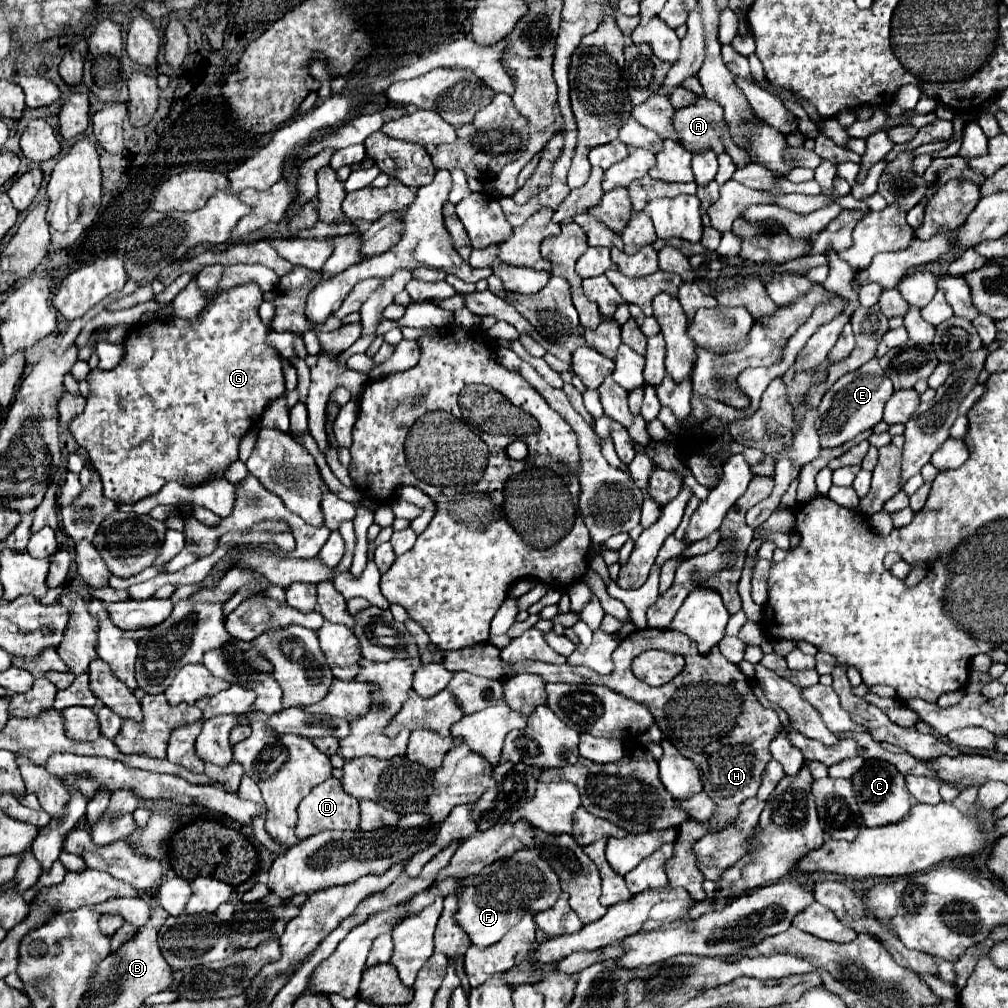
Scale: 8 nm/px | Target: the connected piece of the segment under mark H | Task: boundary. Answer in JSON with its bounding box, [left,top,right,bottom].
[430,629,782,901]

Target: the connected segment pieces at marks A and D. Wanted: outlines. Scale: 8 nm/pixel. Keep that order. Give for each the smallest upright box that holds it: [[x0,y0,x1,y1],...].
[[672,97,724,155],[296,779,358,839]]

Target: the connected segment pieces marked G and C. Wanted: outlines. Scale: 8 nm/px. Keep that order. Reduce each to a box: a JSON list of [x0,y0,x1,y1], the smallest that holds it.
[[70,265,286,503],[852,759,914,827]]

